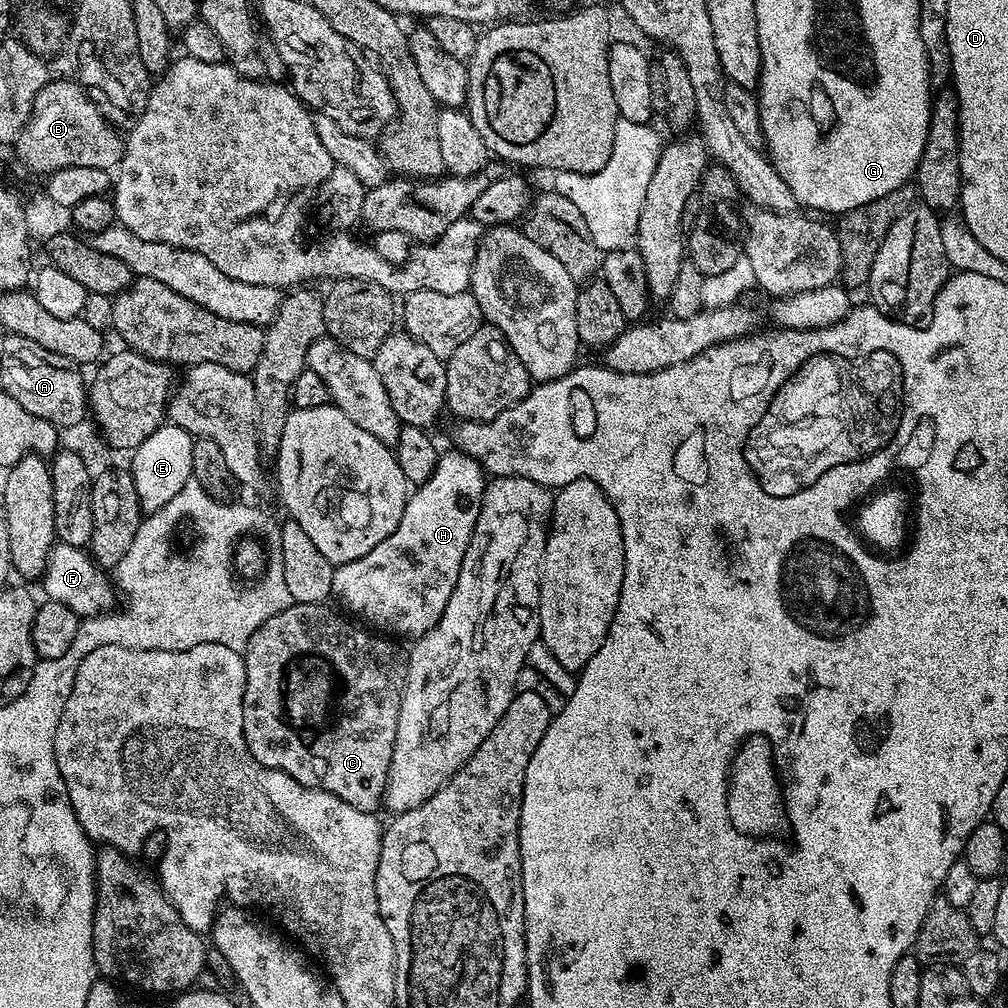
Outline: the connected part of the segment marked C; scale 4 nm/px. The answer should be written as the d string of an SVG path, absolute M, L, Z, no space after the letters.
M293 603L286 610L274 614L274 618L266 618L258 630L254 630L248 644L243 648L242 655L246 666L246 686L244 687L244 701L242 702L242 730L246 738L246 746L250 754L262 766L282 770L290 774L302 786L317 788L326 794L334 794L342 798L350 806L363 812L375 813L376 807L381 807L384 798L384 787L388 785L388 771L394 754L394 738L398 726L398 710L404 693L404 683L408 677L408 661L405 653L400 653L400 648L388 638L381 638L363 627L355 628L351 619L343 620L334 609L328 608L327 603L298 604Z

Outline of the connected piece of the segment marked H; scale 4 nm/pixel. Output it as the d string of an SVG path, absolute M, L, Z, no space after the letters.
M451 451L445 456L443 453L437 459L427 482L419 485L409 495L406 510L402 510L402 522L398 522L394 534L378 542L378 546L374 546L370 554L354 562L341 564L332 573L332 591L335 599L340 599L353 612L353 617L361 616L365 625L373 624L368 626L373 629L381 628L376 629L381 633L391 634L393 637L425 636L431 628L436 627L446 610L446 602L450 602L450 594L454 594L454 586L462 570L462 558L466 558L466 546L470 546L470 538L474 534L474 526L482 506L486 473L479 462L465 452Z

